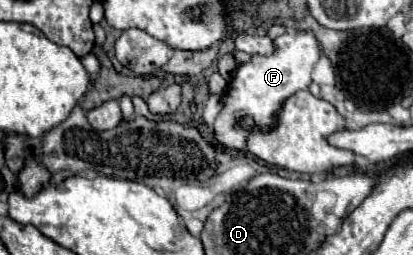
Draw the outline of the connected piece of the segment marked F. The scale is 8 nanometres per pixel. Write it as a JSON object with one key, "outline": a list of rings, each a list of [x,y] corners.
{"outline":[[[289,30],[273,40],[273,54],[251,56],[249,62],[239,64],[223,94],[223,110],[215,120],[215,138],[229,150],[245,150],[247,132],[235,126],[237,118],[251,116],[261,130],[269,130],[283,100],[297,90],[309,88],[311,70],[319,54],[321,46],[317,46],[317,38],[313,38],[309,30]]]}

